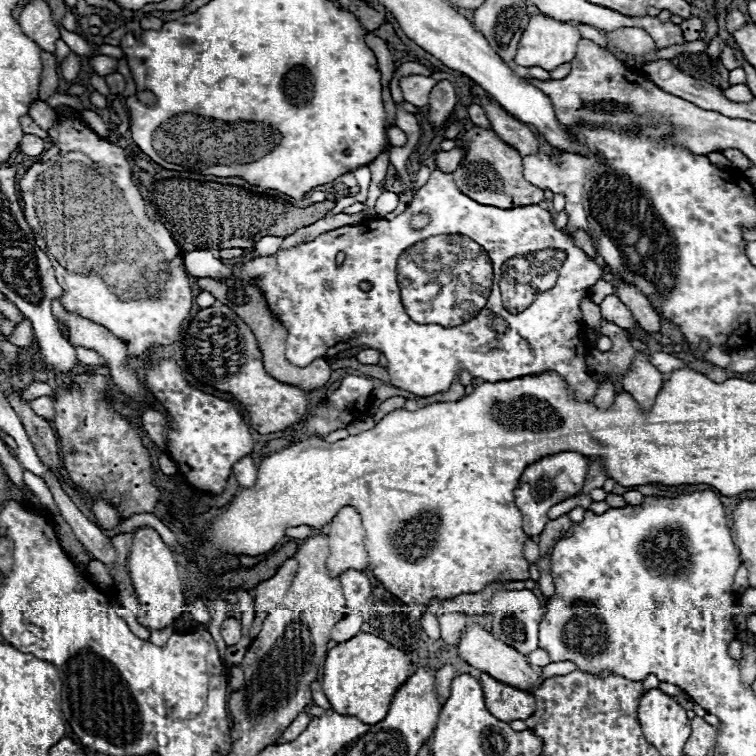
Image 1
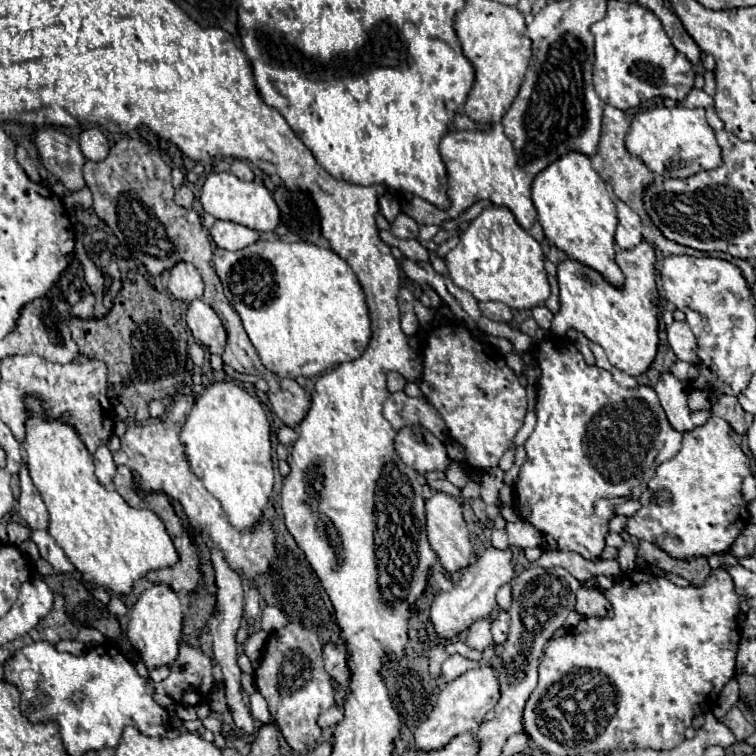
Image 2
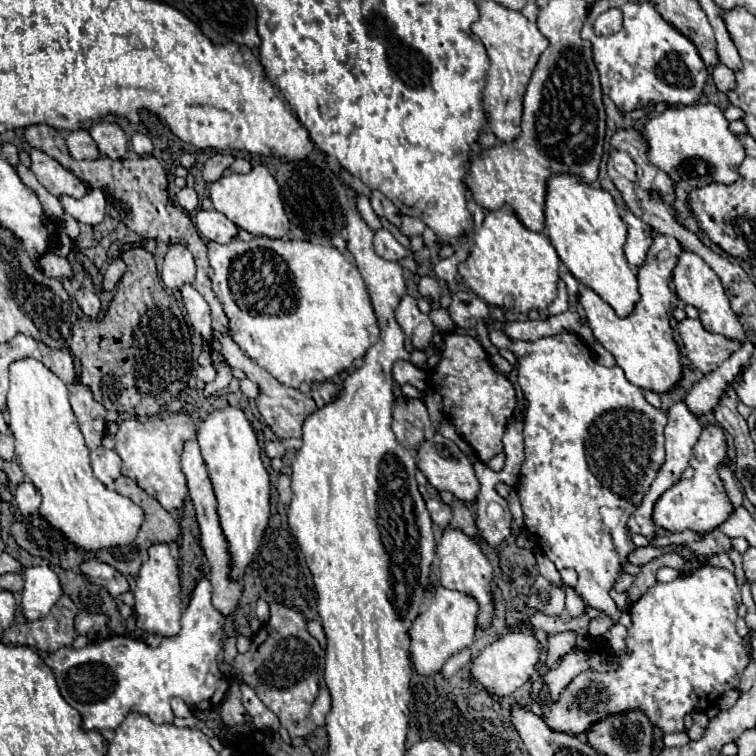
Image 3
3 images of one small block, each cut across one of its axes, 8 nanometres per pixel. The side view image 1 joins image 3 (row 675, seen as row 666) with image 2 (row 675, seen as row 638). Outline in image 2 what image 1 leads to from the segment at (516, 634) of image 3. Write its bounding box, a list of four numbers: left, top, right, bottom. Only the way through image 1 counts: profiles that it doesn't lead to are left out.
[414,666,500,752]

